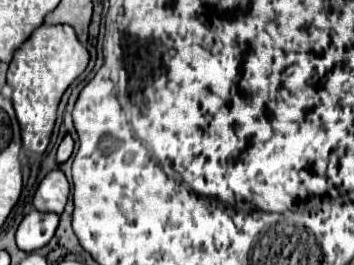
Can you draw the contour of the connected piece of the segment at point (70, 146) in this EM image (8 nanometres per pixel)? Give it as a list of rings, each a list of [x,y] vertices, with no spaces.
[[[68,134],[68,136],[64,136],[64,140],[62,140],[60,146],[58,146],[58,154],[56,154],[56,162],[58,162],[58,166],[64,164],[64,162],[70,158],[72,150],[74,150],[74,142],[72,142],[72,138],[70,138],[70,134]]]

